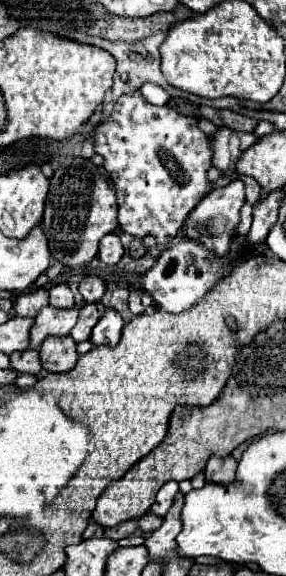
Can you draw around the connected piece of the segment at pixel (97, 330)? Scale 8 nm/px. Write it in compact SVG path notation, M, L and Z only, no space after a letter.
M105 308L101 320L93 326L91 332L91 342L95 346L99 344L117 344L121 338L121 328L123 328L123 318L115 308Z

